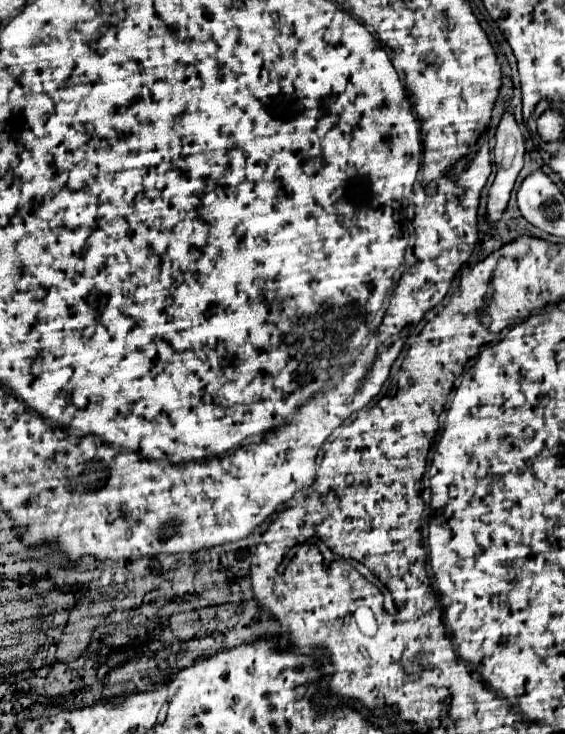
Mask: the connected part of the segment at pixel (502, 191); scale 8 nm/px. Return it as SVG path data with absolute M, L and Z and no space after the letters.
M505 109L497 131L495 131L495 167L497 177L489 190L487 211L489 219L497 221L501 219L501 213L507 207L509 195L515 185L515 179L523 167L523 155L525 155L525 139L519 131L519 125L509 109Z

